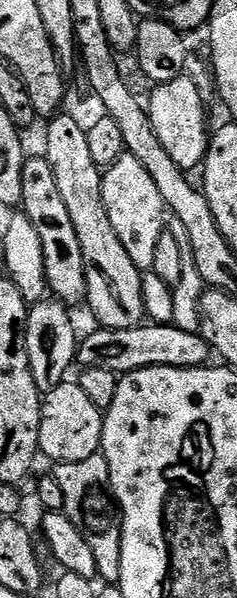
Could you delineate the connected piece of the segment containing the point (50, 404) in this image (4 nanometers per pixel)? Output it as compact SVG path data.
M67 381L56 389L45 392L40 421L39 452L51 459L51 464L88 461L88 457L99 454L102 446L103 412L92 405L92 400L77 382Z

